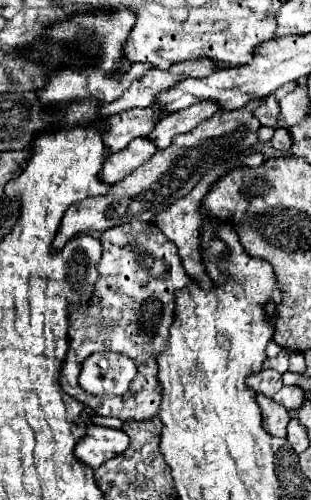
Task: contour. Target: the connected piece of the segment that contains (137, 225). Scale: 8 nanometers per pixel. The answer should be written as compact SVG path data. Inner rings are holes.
M130 222L128 226L116 226L112 230L106 230L100 236L100 242L104 246L104 254L100 258L100 282L96 282L96 294L92 294L92 302L88 310L72 308L72 350L68 350L68 358L64 358L64 370L60 374L60 384L64 392L88 404L96 414L114 416L120 420L148 420L148 418L158 416L160 404L162 404L156 358L168 348L170 326L174 322L174 310L176 310L174 294L176 290L190 286L194 280L184 272L176 244L170 242L162 234L162 230L152 222ZM100 350L124 354L132 358L134 364L138 366L138 374L130 382L130 390L126 394L102 398L102 396L92 396L80 388L78 376L82 372L82 362L90 354L100 352Z

